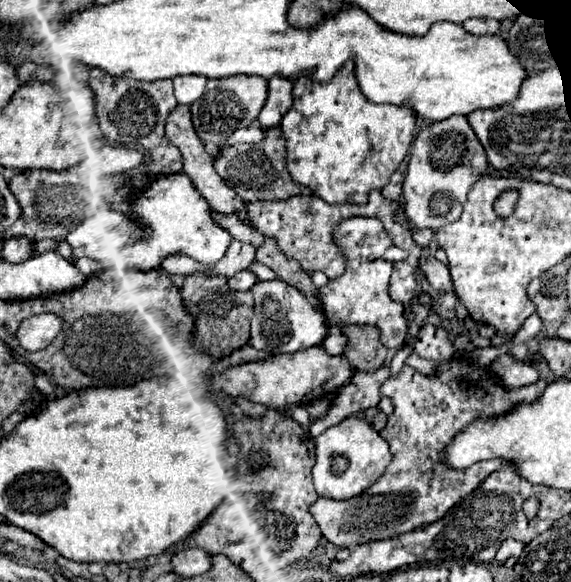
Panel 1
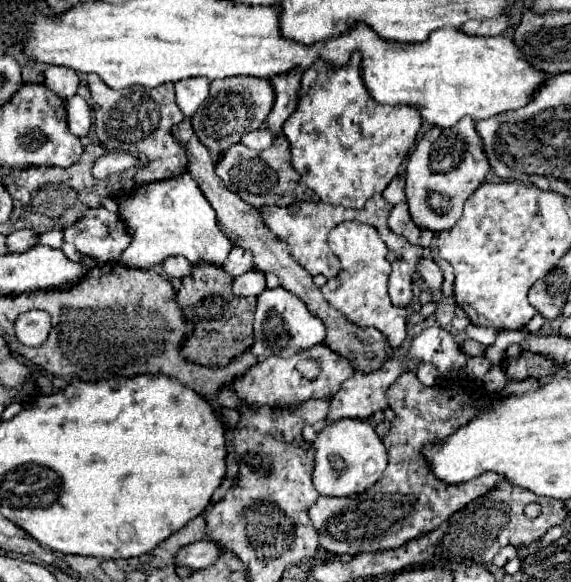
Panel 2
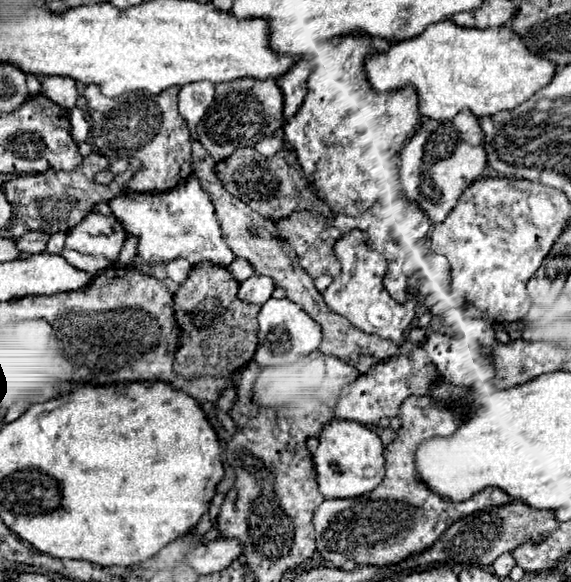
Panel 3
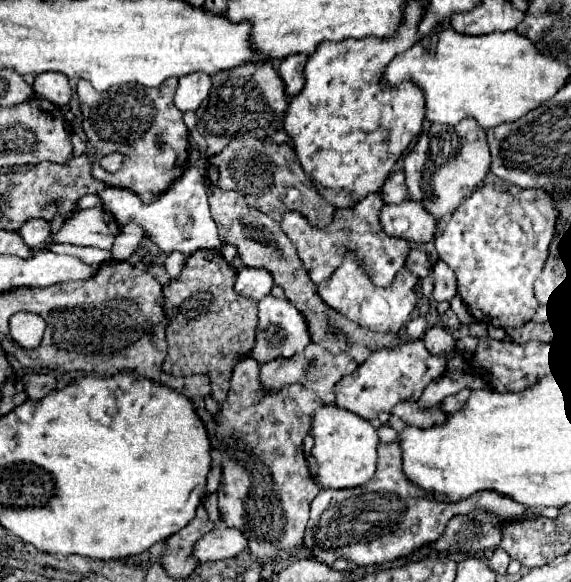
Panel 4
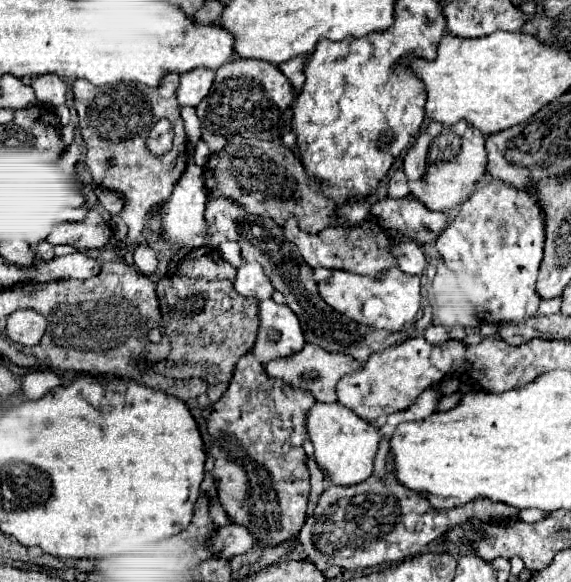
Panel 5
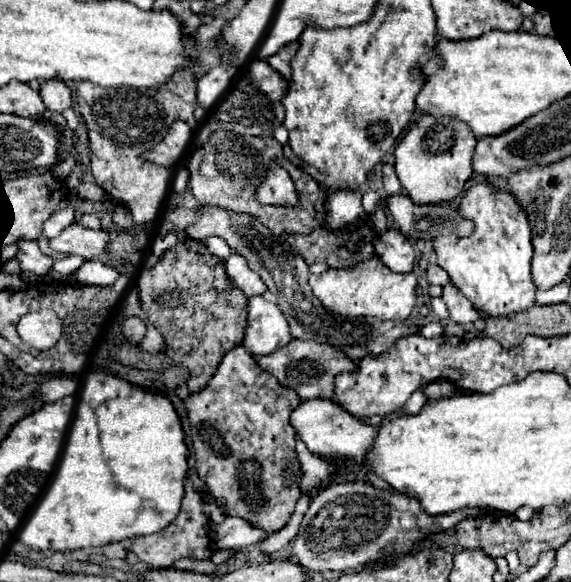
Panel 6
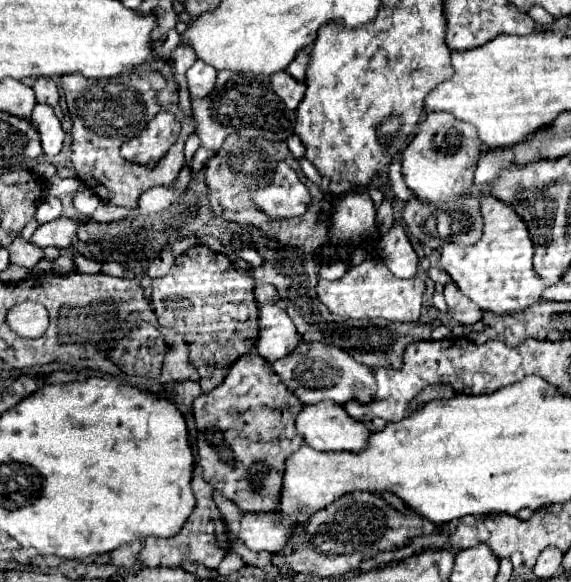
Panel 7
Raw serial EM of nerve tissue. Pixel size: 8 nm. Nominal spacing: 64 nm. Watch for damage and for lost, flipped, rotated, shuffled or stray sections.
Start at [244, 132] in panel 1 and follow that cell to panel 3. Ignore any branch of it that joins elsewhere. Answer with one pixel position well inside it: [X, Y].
[269, 146]

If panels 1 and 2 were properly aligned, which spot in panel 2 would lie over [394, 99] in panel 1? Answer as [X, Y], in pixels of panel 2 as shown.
[396, 103]

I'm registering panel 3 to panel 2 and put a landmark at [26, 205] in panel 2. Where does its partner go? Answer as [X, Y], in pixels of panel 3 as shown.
[29, 211]

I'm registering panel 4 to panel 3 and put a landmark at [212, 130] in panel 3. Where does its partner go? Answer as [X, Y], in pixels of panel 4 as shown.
[209, 124]

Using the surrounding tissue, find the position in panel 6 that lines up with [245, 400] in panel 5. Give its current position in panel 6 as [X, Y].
[234, 394]

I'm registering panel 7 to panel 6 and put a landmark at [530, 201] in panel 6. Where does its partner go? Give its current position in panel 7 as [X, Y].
[536, 204]

